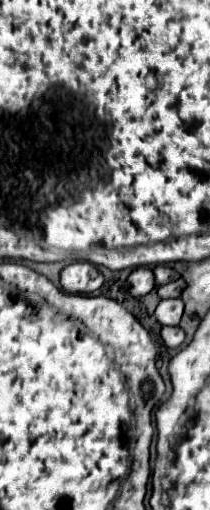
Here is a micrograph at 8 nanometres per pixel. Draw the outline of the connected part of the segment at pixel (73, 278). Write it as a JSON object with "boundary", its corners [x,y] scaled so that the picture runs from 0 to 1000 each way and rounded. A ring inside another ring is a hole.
{"boundary":[[[348,514],[286,533],[286,561],[310,573],[452,573],[490,557],[490,537],[424,514]]]}

